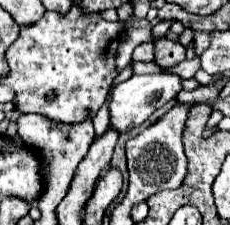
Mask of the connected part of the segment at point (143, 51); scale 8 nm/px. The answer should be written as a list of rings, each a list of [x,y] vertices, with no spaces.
[[[148,41],[148,43],[142,43],[134,49],[134,61],[154,61],[154,43]]]

